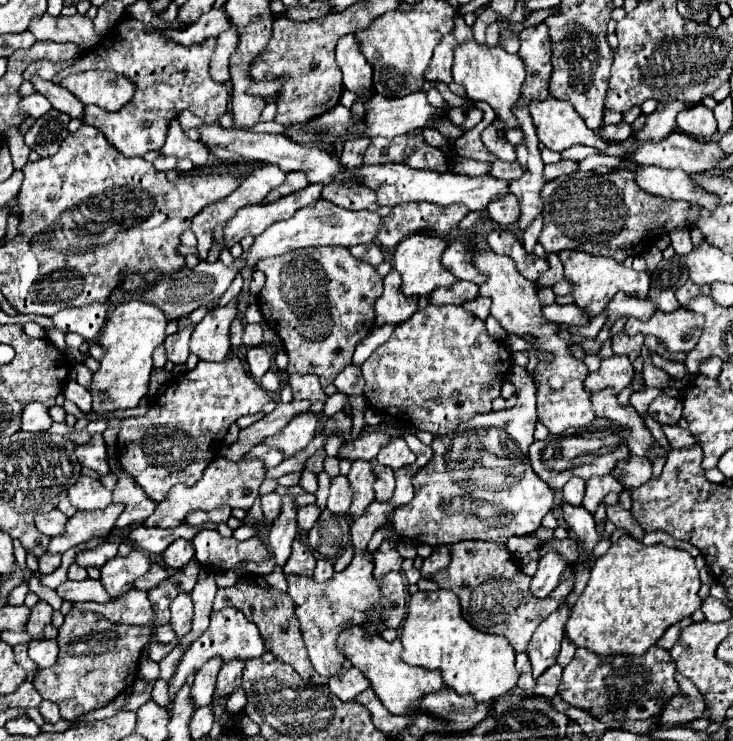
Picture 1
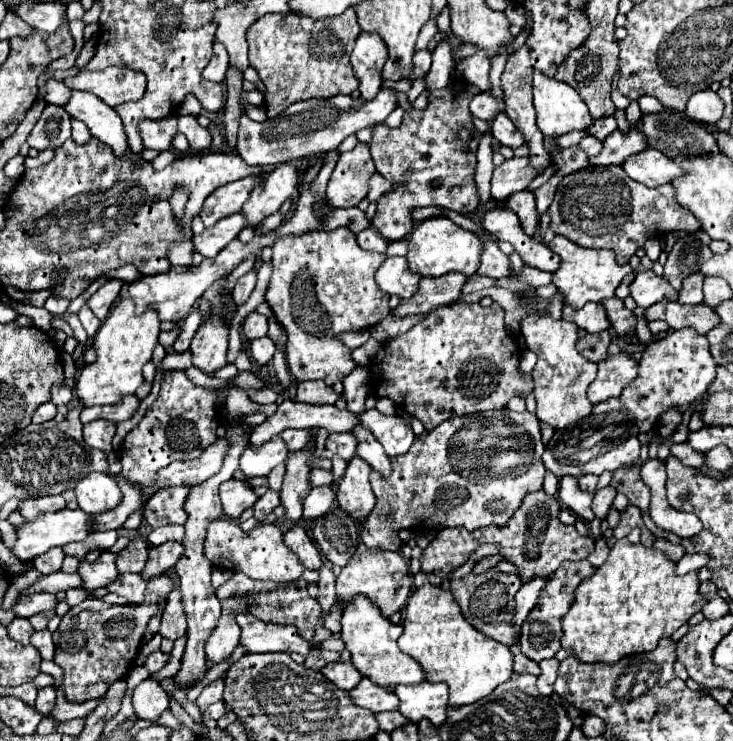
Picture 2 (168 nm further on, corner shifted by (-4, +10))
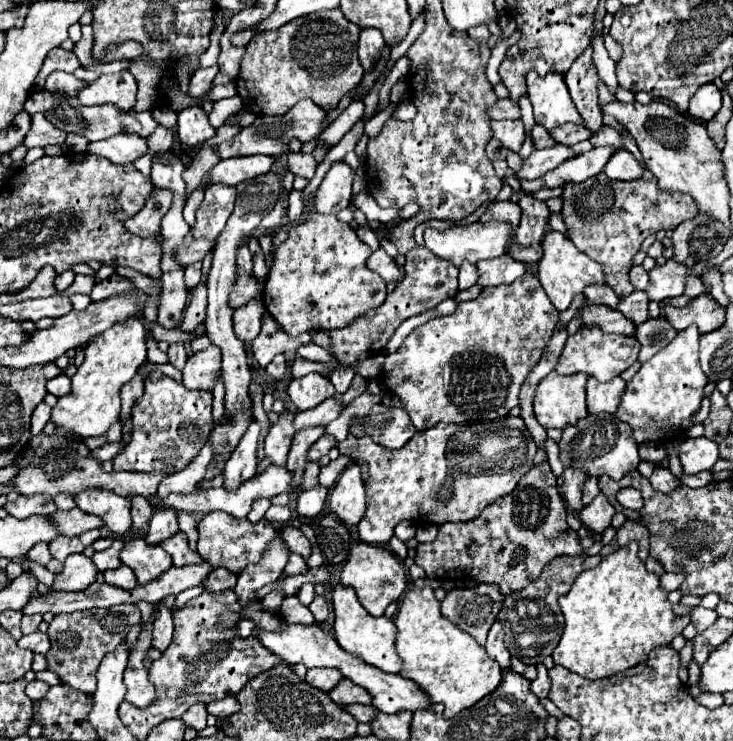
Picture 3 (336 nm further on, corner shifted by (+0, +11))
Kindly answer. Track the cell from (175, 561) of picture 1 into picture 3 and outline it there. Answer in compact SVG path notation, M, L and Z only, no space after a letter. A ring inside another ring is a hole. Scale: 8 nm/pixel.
M144 539L128 541L120 559L134 571L140 585L154 581L172 567L172 557L160 545L148 545Z

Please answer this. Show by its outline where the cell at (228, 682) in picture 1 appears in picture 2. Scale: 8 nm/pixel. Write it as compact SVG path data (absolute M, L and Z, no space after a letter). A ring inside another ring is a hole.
M218 678L218 680L210 682L210 684L202 690L202 694L196 698L196 704L198 704L200 712L206 710L206 706L214 704L216 700L222 700L222 692L224 692L224 678Z

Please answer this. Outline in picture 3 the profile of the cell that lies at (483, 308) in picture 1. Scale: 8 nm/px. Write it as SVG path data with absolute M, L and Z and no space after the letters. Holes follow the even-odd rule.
M470 263L460 267L460 289L468 289L478 283L478 269Z

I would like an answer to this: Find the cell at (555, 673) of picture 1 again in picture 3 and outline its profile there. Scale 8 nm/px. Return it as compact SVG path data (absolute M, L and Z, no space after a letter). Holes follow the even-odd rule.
M540 663L540 665L536 665L538 667L538 677L532 681L532 685L530 685L530 689L532 689L532 693L536 695L536 697L546 697L548 695L548 691L550 691L550 677L548 677L548 669L546 669L546 665L544 663Z

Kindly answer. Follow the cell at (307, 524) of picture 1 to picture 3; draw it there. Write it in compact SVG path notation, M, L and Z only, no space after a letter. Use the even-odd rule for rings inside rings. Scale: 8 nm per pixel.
M312 487L308 491L302 491L298 495L298 507L296 511L302 515L302 517L316 517L318 513L322 513L324 509L324 503L326 503L326 497L328 497L328 489L326 487Z

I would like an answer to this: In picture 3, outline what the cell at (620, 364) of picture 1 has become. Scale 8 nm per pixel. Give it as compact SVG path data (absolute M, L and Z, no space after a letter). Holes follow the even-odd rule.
M590 377L586 385L588 393L588 413L614 413L618 403L622 401L622 393L626 389L626 381L622 377L614 377L608 383L600 383L598 379Z

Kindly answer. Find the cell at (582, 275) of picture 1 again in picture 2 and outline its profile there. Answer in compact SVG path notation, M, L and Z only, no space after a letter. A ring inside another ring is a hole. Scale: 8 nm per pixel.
M554 236L548 242L548 248L560 256L560 268L552 274L552 284L564 296L564 304L574 306L574 310L582 308L586 302L600 302L602 298L612 298L614 290L622 282L622 278L632 272L628 264L618 264L612 250L590 250L570 242L564 236Z

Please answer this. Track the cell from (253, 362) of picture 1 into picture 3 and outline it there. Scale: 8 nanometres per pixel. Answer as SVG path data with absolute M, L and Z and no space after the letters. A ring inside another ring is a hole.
M266 317L262 321L260 335L252 343L252 353L254 353L256 361L260 363L260 367L266 367L274 355L286 353L286 351L296 353L299 347L310 343L312 343L312 337L308 332L296 338L286 337L286 333L282 333L280 325L272 317Z

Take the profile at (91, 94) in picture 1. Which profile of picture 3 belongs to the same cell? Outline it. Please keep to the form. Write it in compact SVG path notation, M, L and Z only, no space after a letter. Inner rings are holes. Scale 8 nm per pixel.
M120 71L120 75L100 75L94 83L78 91L78 101L82 105L112 103L120 111L128 111L136 101L134 75L130 71Z

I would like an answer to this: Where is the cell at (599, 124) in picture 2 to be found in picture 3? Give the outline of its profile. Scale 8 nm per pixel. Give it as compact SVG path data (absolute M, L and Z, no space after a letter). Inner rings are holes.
M566 123L554 131L550 131L550 135L562 143L562 145L574 145L574 143L580 143L580 141L586 141L594 135L594 131L586 129L584 125L574 125L574 123Z

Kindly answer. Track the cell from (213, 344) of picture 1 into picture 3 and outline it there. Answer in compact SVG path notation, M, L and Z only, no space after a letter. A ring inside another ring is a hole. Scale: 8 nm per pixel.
M210 345L204 351L192 353L182 371L182 379L188 389L204 389L204 391L212 391L218 375L220 375L220 353L218 347L214 345Z

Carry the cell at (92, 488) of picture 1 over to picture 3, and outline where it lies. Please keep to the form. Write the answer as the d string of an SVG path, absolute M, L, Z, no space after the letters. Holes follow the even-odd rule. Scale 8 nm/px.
M86 487L74 499L76 499L76 505L84 513L92 513L92 515L102 517L106 521L106 527L118 535L126 533L132 525L130 501L118 497L116 493L112 493L108 489Z

